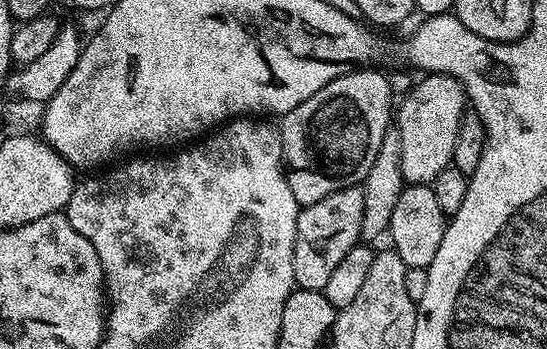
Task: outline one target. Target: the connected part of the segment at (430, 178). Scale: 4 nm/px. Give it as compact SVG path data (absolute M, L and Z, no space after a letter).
M426 74L422 81L396 108L396 127L400 134L400 170L406 184L433 185L440 170L451 167L456 146L456 134L468 108L462 84L451 76Z

